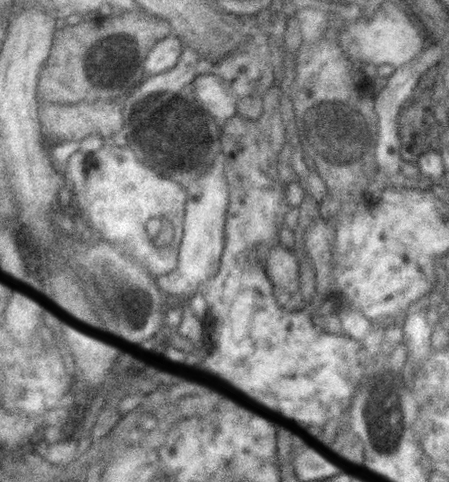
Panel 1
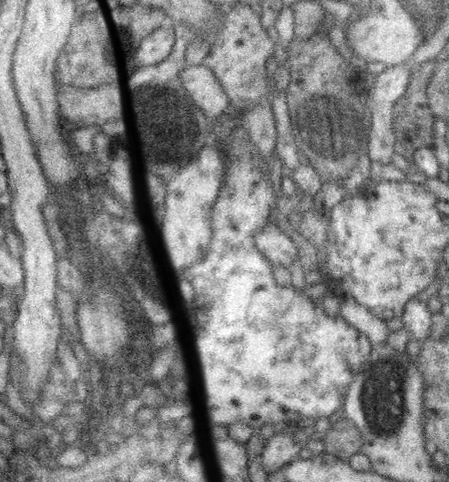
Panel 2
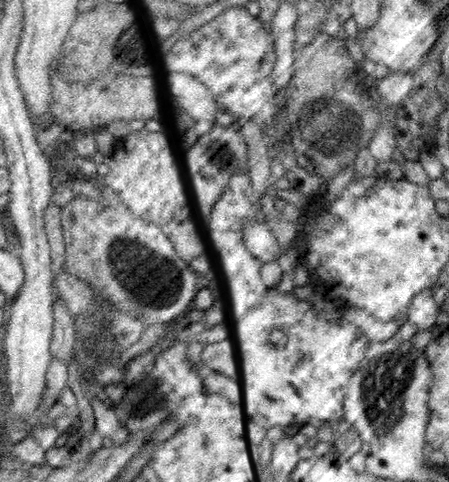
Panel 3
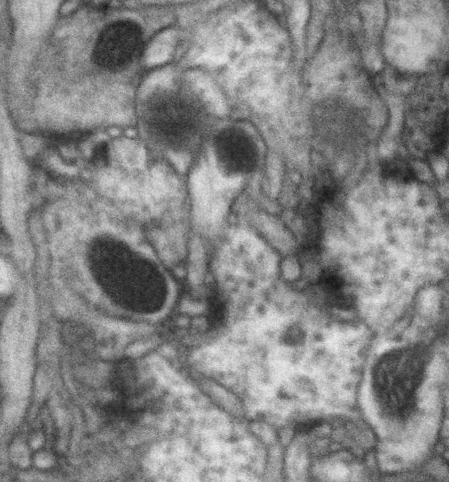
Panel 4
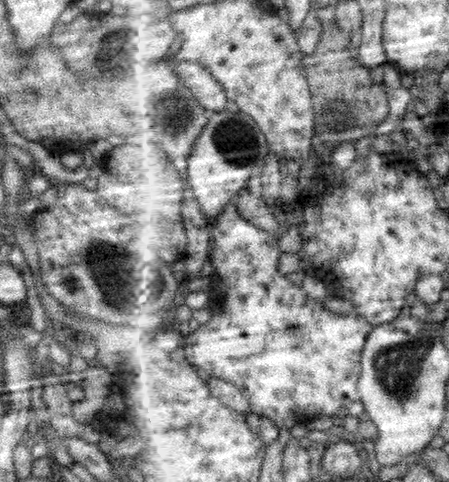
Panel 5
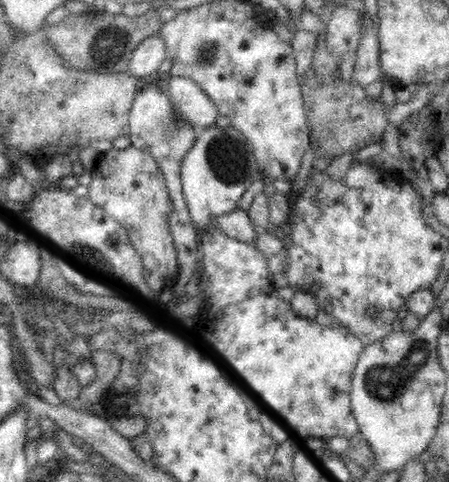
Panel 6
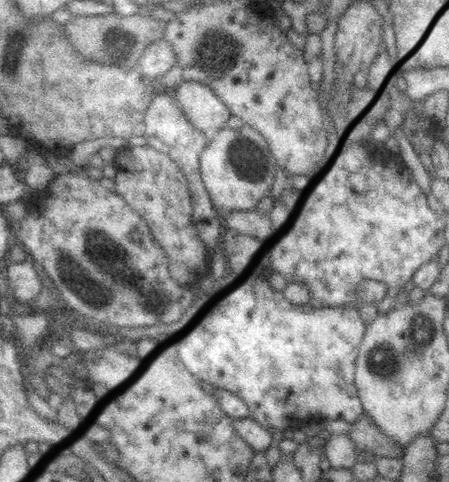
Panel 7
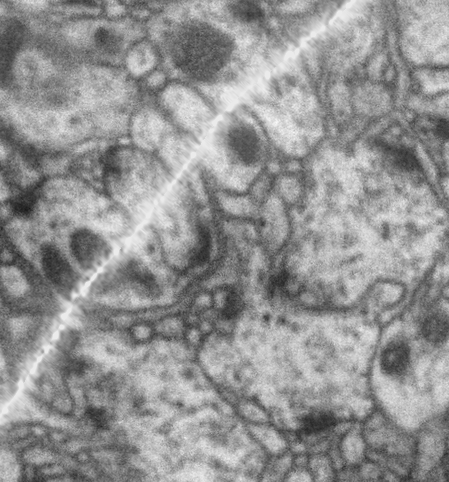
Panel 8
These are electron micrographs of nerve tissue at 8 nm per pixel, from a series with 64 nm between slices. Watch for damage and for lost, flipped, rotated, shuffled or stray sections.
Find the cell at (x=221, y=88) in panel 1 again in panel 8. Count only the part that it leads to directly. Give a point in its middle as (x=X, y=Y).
(x=185, y=106)

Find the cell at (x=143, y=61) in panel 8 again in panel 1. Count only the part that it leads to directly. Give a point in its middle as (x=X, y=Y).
(x=167, y=53)

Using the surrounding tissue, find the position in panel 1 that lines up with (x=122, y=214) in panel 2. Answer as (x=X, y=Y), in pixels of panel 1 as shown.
(x=89, y=235)

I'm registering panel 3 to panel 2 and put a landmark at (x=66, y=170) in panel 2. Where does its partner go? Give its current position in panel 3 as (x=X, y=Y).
(x=67, y=170)

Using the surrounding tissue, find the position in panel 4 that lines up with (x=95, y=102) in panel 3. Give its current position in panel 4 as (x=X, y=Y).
(x=77, y=107)

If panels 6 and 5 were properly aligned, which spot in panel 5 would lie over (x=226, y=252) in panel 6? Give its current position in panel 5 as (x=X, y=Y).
(x=235, y=233)

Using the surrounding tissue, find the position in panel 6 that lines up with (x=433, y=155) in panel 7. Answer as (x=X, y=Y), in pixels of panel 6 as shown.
(x=431, y=166)

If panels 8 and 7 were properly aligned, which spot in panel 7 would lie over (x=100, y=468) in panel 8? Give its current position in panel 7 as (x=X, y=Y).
(x=82, y=463)

